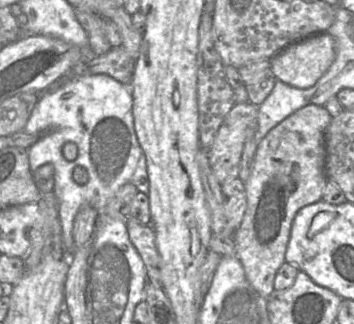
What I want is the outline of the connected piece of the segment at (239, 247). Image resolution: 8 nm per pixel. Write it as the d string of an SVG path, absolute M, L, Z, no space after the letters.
M307 105L273 127L257 145L251 174L244 182L247 208L233 240L248 282L264 298L274 291L276 273L285 262L296 213L322 199L328 181L324 135L331 119L324 106Z

